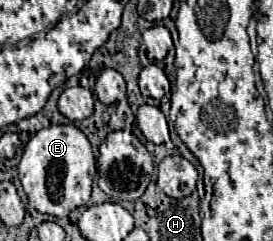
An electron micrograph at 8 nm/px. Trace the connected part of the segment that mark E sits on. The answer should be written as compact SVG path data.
M55 124L39 130L23 148L19 162L19 180L35 210L63 218L73 208L83 206L91 196L91 184L97 176L95 156L87 136L73 124Z

